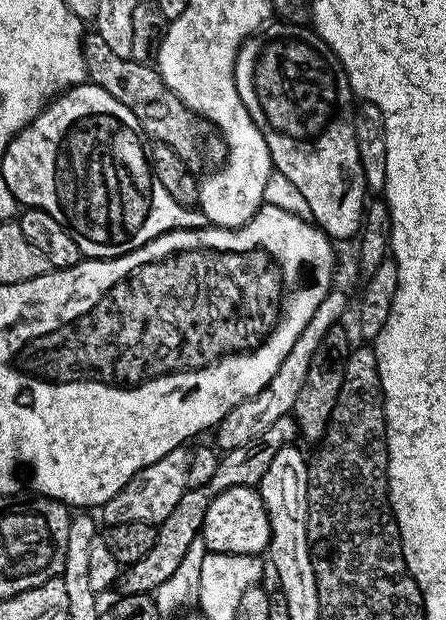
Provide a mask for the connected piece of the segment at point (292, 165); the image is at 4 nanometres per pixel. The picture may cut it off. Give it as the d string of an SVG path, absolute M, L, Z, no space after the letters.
M276 21L262 32L251 35L237 52L235 87L244 108L265 136L272 167L285 175L301 191L301 196L309 200L309 212L315 225L332 240L354 239L364 221L363 197L368 197L369 191L361 168L361 156L357 156L356 107L351 85L329 44L325 44L314 29Z

